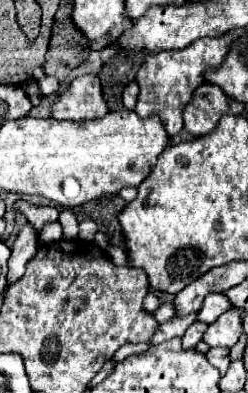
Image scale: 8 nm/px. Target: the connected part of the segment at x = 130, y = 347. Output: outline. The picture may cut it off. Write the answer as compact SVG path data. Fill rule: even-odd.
M126 344L126 346L122 346L116 354L114 354L114 360L126 360L126 358L130 358L130 356L136 356L136 354L144 354L144 352L148 352L150 350L150 344Z

